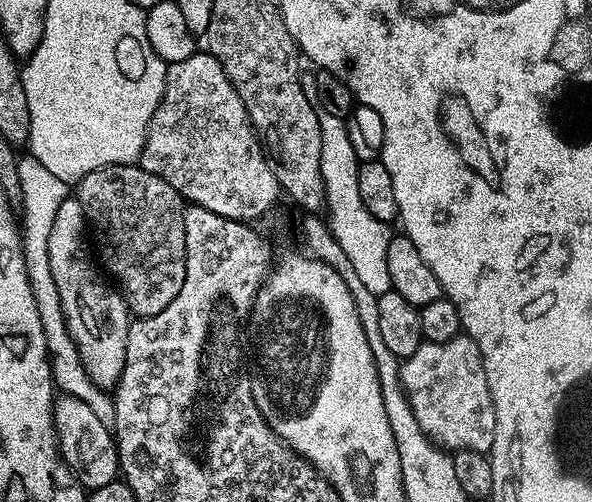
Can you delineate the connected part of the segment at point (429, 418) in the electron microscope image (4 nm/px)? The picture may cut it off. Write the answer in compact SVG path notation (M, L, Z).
M459 335L448 339L448 343L423 340L422 345L401 362L398 374L416 421L434 444L441 445L447 451L471 449L477 453L489 454L496 431L496 415L492 395L488 391L488 379L484 375L482 356L471 337Z

